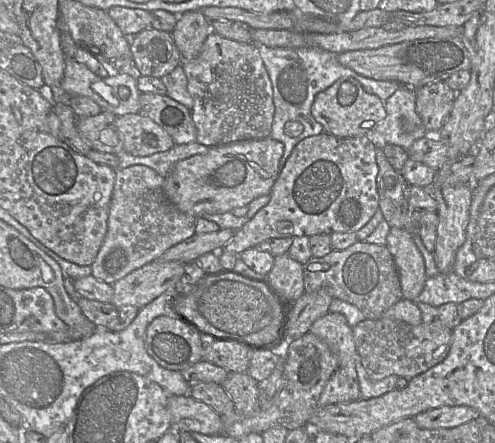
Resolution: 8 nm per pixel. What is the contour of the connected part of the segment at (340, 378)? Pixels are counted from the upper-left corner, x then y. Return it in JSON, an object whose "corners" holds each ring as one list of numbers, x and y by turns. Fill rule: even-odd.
{"corners":[[355,362,339,367,326,383,318,407,359,400,360,387]]}

